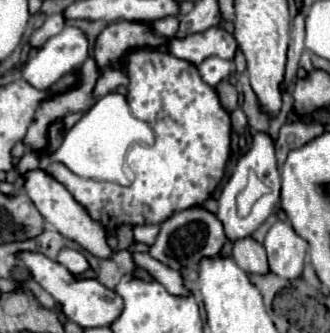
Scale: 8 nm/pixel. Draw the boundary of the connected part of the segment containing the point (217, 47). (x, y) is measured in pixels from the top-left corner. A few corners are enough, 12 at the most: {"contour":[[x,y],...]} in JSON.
{"contour":[[223,26],[171,38],[177,58],[199,66],[209,56],[233,60],[237,42]]}

